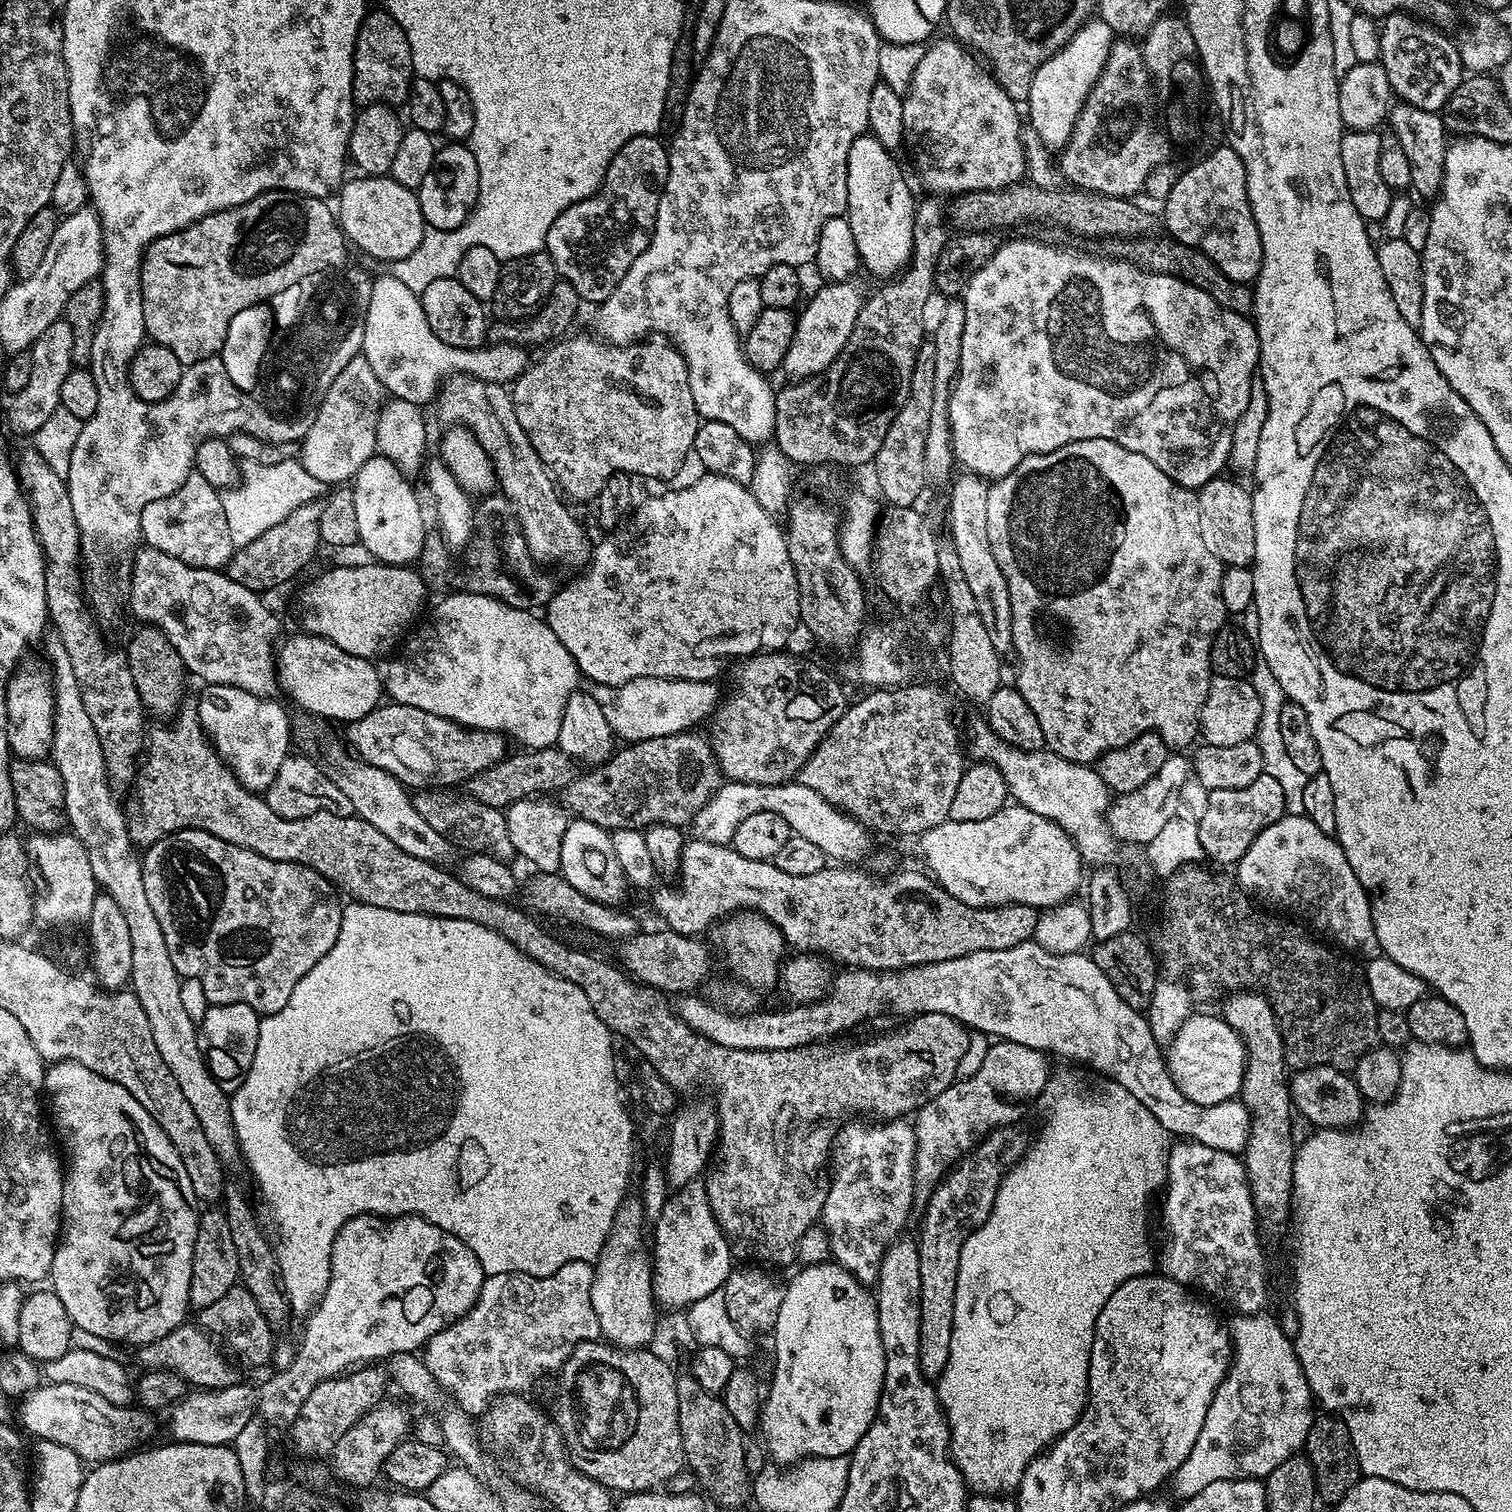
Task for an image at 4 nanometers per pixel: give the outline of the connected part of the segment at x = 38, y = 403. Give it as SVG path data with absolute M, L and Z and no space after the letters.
M58 319L46 326L46 331L38 334L38 338L30 349L34 366L30 373L30 379L22 390L18 390L11 397L12 405L8 408L8 420L16 432L28 432L35 434L38 426L54 414L54 410L60 407L60 395L62 394L62 381L66 374L73 370L72 351L74 350L74 334L70 330L70 322Z

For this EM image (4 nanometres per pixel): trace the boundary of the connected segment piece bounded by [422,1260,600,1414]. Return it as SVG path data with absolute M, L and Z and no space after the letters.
M575 1260L539 1276L521 1272L485 1276L472 1309L424 1345L422 1359L428 1372L453 1402L476 1414L485 1412L498 1396L527 1393L539 1376L560 1369L579 1344L600 1336L590 1302L593 1271L589 1261Z

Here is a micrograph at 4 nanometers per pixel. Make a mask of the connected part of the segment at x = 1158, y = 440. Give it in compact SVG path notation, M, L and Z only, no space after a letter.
M1008 240L1005 244L1003 241L997 247L995 254L975 274L968 277L962 288L962 291L964 291L962 299L966 310L966 324L963 327L962 333L961 357L958 360L954 387L949 394L949 432L950 439L952 440L952 452L955 456L955 463L963 471L973 472L975 476L983 476L989 482L1000 480L1010 470L1014 470L1014 466L1018 466L1018 462L1022 458L1030 454L1058 450L1058 446L1066 446L1070 442L1078 442L1086 438L1106 438L1126 450L1134 450L1134 454L1142 454L1146 458L1150 458L1150 462L1154 462L1158 466L1158 470L1162 470L1162 474L1166 474L1171 480L1183 486L1183 488L1199 490L1206 482L1217 479L1223 473L1220 471L1226 468L1228 464L1228 455L1230 454L1230 446L1232 445L1232 431L1238 422L1238 418L1242 416L1242 410L1246 410L1246 402L1250 400L1250 386L1258 372L1260 343L1258 342L1256 325L1248 316L1238 314L1234 310L1226 310L1221 304L1214 302L1214 298L1210 298L1210 294L1206 294L1206 290L1202 290L1190 282L1179 280L1166 274L1147 272L1144 268L1138 267L1137 264L1133 264L1127 259L1124 260L1103 260L1102 257L1091 256L1088 252L1075 252L1072 248L1059 248L1056 244L1043 244L1040 240Z

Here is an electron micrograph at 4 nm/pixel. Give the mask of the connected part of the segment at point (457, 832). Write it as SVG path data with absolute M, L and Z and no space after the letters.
M420 790L411 797L412 805L426 818L426 822L433 830L438 830L442 838L452 841L453 845L460 844L469 853L484 852L505 862L511 861L511 857L517 855L514 846L510 842L507 830L507 818L505 813L494 806L486 806L478 802L474 797L461 794L461 796L448 796L444 790Z

